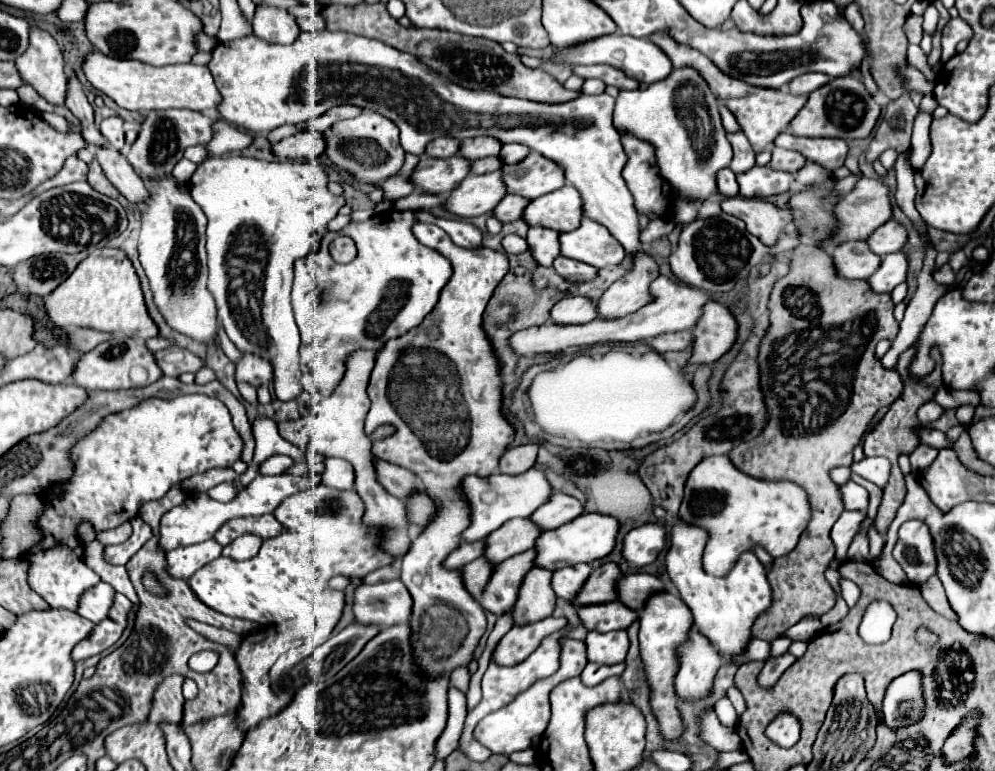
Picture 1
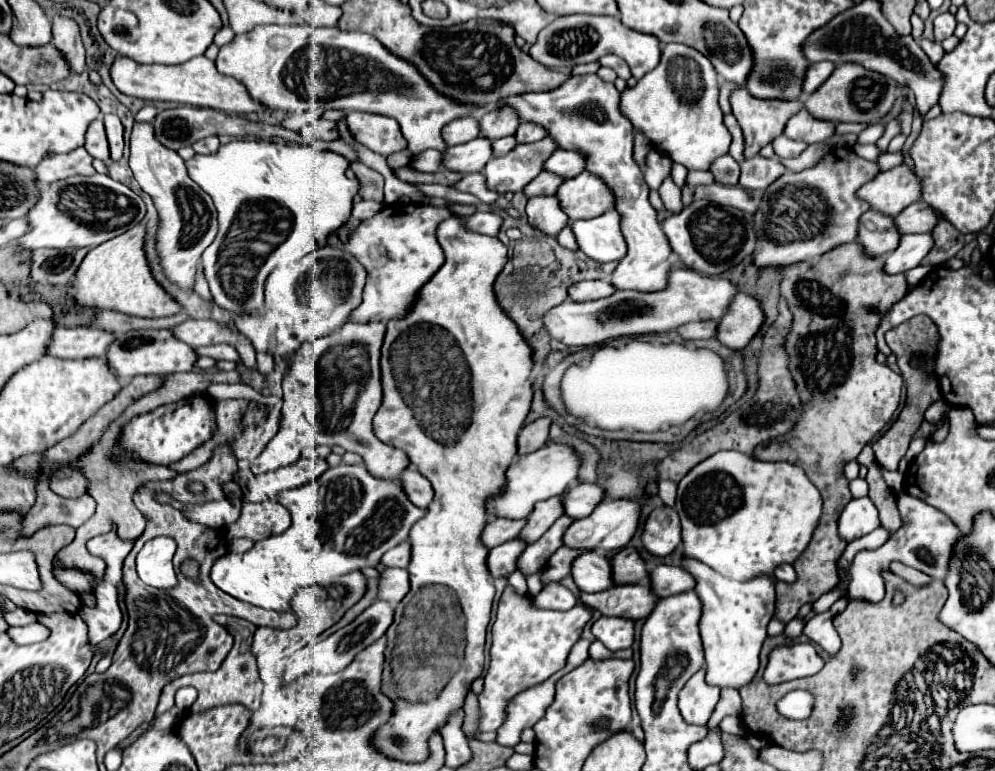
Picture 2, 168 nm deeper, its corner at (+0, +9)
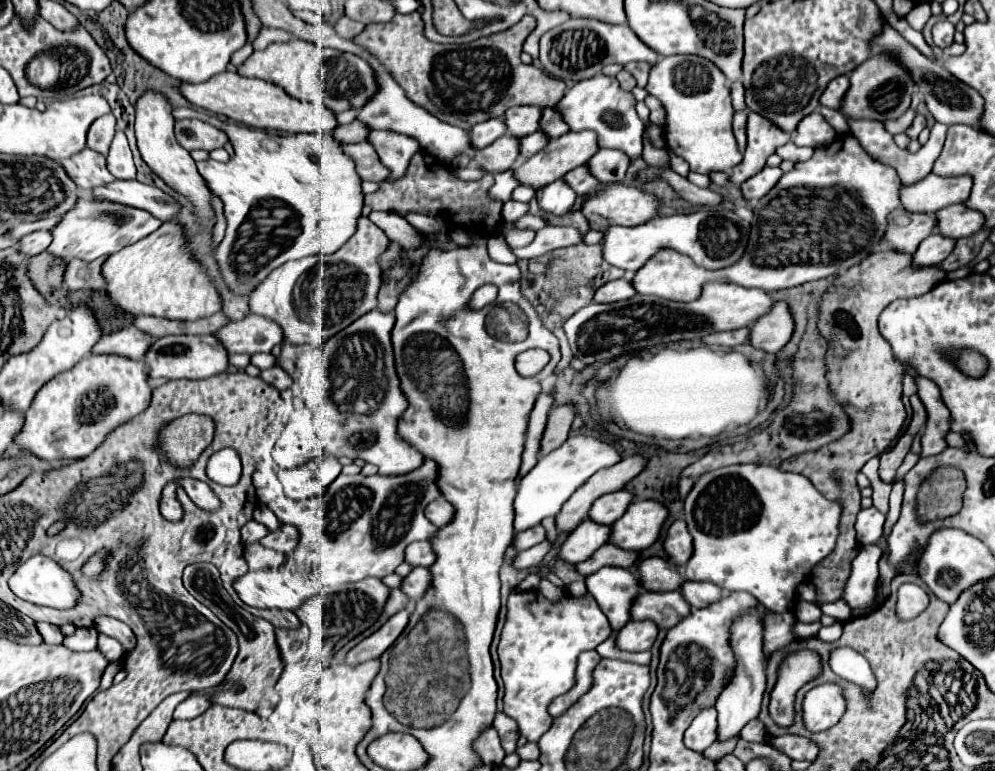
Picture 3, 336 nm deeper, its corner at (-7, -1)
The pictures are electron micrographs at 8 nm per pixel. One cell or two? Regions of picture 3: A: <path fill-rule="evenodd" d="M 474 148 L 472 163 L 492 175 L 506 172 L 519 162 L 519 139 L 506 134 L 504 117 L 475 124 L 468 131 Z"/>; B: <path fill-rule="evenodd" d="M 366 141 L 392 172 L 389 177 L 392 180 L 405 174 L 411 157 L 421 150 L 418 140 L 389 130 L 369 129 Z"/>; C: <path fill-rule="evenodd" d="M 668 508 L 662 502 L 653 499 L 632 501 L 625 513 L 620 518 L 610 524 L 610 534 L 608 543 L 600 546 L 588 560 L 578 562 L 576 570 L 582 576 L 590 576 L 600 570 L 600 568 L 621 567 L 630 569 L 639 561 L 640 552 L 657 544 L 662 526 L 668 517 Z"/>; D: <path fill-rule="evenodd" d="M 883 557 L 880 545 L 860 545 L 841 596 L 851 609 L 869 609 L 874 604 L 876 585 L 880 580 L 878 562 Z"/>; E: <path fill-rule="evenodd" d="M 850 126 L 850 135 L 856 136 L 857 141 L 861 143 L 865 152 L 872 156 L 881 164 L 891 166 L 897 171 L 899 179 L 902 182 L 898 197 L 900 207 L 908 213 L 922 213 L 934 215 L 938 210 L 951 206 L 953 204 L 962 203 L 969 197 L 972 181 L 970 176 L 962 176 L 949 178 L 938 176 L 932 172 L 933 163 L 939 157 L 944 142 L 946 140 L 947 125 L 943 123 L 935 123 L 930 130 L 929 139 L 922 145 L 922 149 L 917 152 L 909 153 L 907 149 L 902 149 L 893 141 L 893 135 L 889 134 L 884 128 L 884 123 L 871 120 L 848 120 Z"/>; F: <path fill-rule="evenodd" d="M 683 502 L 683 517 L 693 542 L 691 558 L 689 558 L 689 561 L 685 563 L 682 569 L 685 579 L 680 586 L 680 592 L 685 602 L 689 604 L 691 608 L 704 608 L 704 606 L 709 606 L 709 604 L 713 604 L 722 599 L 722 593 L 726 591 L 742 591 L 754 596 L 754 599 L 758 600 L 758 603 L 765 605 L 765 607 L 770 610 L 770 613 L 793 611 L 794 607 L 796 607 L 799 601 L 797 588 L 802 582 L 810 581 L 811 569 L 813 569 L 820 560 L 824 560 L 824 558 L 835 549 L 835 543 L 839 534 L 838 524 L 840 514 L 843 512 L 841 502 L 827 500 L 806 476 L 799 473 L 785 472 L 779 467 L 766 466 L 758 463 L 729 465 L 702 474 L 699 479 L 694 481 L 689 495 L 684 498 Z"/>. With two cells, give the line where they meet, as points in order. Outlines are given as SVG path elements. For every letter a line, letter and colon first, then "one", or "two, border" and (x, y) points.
A: two, border (505, 134), (503, 133), (491, 143), (475, 150)
B: one
C: two, border (607, 543), (612, 543), (625, 550), (639, 552)
D: one
E: two, border (931, 172), (921, 176), (912, 183), (902, 184)
F: two, border (685, 579), (706, 580), (715, 583), (725, 591)

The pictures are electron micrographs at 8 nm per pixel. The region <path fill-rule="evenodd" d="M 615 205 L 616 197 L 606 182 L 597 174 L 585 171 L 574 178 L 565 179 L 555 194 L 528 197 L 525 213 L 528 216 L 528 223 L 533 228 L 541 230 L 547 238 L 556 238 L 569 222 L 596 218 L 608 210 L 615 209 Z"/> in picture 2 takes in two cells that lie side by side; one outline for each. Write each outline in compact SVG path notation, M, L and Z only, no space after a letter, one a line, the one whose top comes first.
M587 171L565 179L555 194L570 222L596 218L615 209L616 205L616 197L606 182L597 174Z
M557 194L528 197L525 208L528 223L545 233L547 238L556 238L570 222L559 205Z

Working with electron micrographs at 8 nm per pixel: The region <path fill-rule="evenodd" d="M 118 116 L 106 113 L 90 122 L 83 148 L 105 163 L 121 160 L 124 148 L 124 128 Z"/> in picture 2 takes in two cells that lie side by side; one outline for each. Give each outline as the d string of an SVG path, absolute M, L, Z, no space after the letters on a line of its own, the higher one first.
M106 113L102 115L105 125L105 134L110 149L110 161L121 160L124 148L124 128L118 116L113 113Z
M102 116L90 122L89 129L87 129L85 134L83 148L86 149L91 156L95 157L95 159L100 159L105 163L109 163L110 149Z

